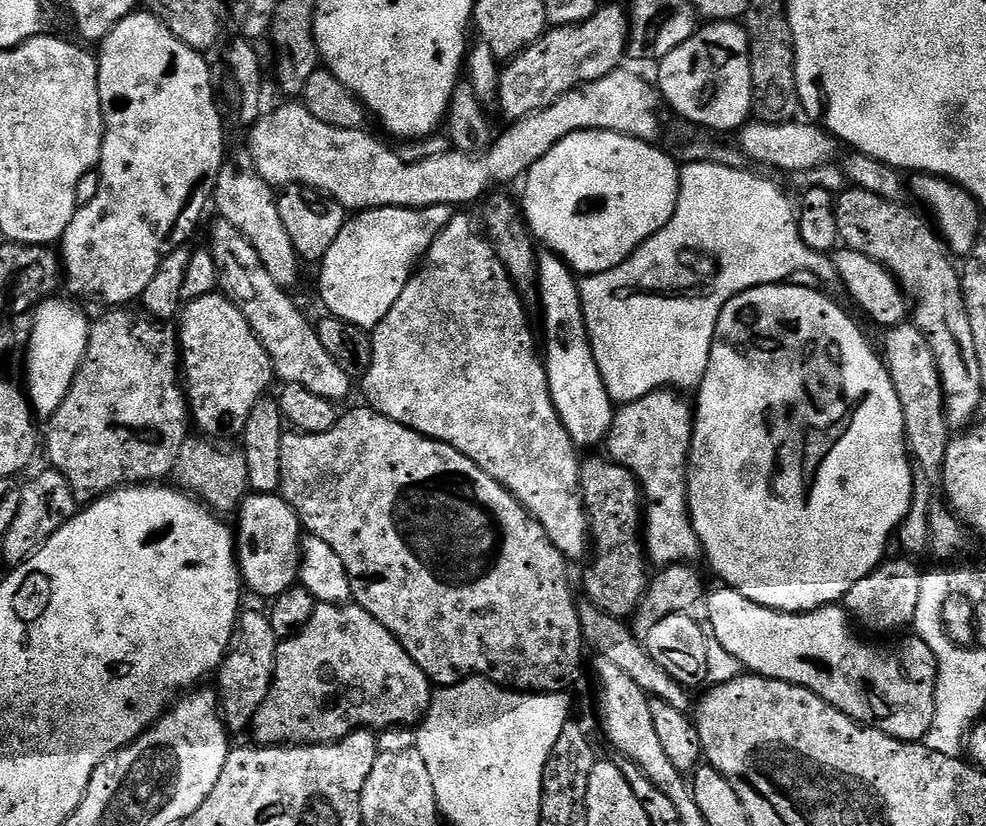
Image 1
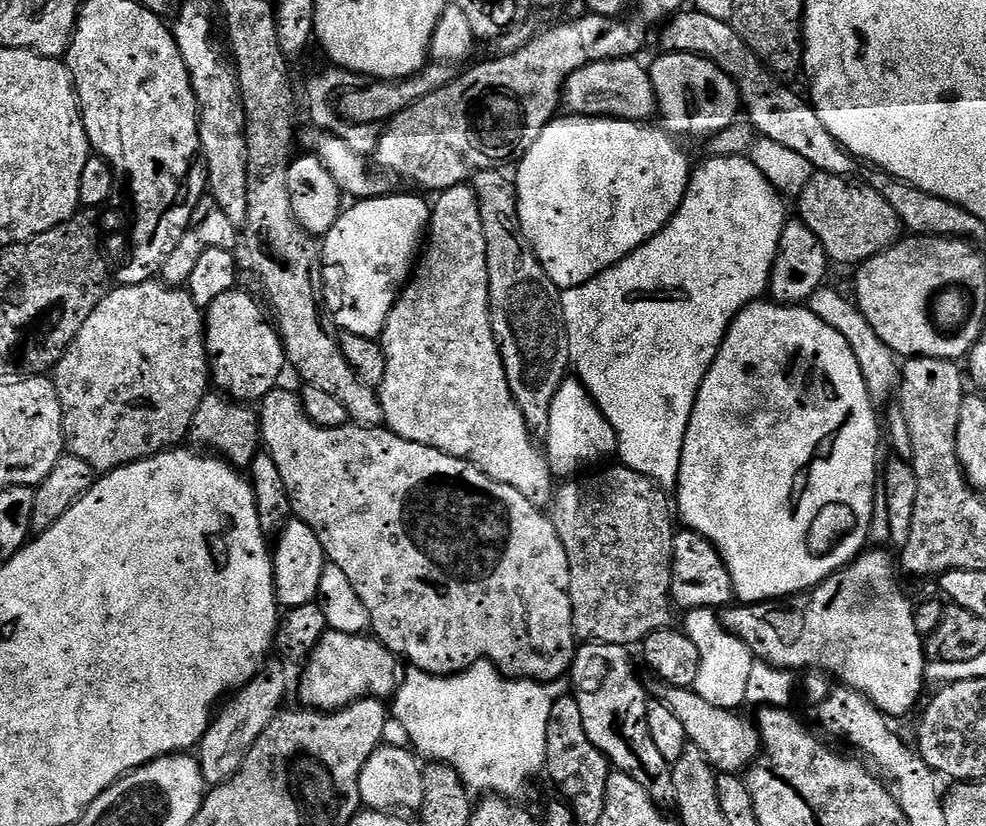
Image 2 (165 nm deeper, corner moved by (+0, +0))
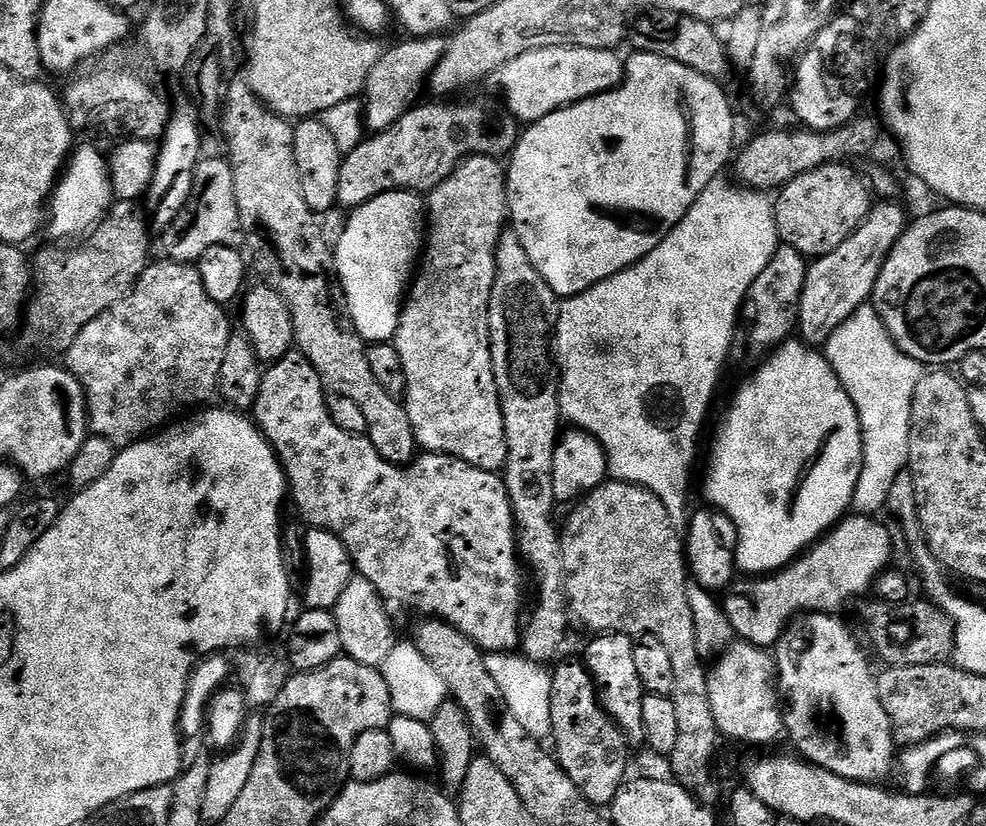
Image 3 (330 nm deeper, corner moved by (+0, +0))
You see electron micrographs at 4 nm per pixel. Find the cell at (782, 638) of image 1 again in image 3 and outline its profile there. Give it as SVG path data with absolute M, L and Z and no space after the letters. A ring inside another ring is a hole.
M845 515L807 552L797 556L780 571L759 578L737 579L722 600L722 609L735 635L741 641L768 650L785 635L786 626L796 617L810 612L840 614L851 600L867 592L869 595L880 573L893 563L888 524L879 524L878 521L871 516Z

